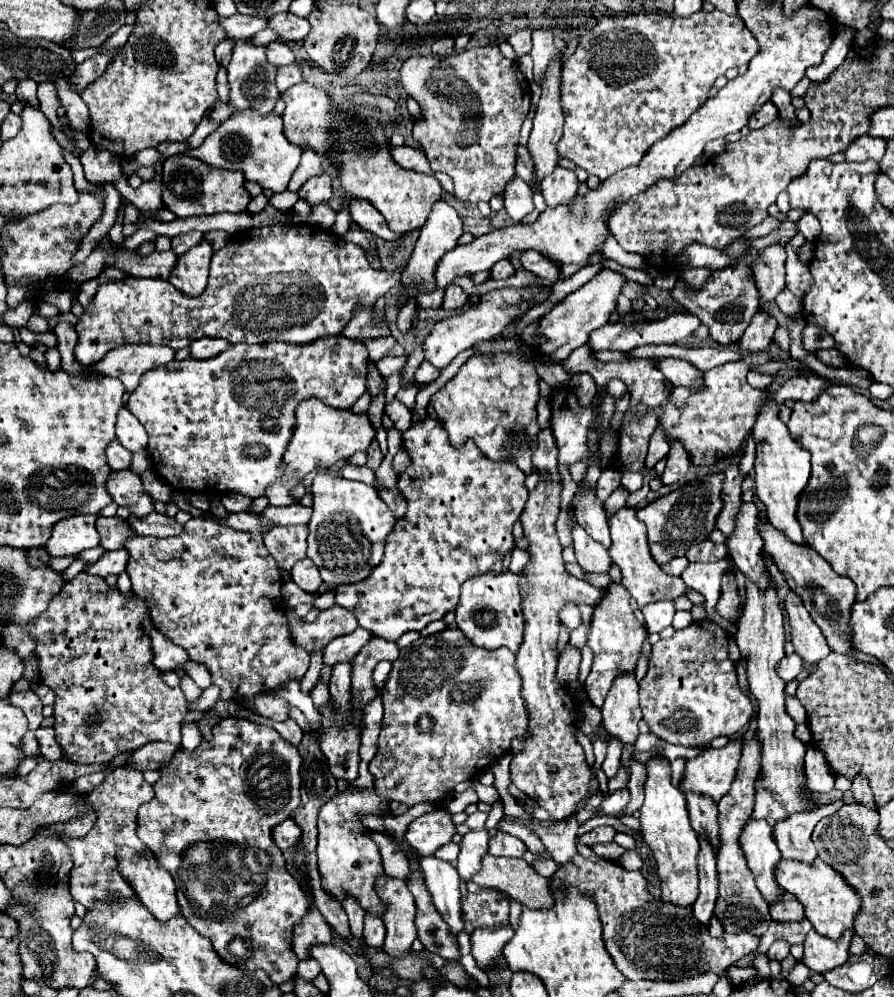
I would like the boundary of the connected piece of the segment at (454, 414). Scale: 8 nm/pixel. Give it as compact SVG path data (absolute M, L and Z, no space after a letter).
M477 353L431 397L427 413L445 425L453 447L473 439L487 459L513 461L525 475L531 475L535 437L541 431L535 411L539 397L539 375L529 353Z

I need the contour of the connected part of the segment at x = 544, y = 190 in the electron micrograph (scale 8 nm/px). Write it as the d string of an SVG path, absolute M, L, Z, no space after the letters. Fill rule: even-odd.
M555 167L555 171L541 181L541 195L545 197L547 207L571 205L573 197L577 195L577 189L577 175L563 167Z

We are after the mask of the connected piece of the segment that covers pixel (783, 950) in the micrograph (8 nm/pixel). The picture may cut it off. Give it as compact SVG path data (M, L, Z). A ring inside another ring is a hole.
M783 939L775 941L775 943L769 947L769 953L767 953L767 957L771 957L771 959L785 959L787 955L789 955L789 943L783 941Z

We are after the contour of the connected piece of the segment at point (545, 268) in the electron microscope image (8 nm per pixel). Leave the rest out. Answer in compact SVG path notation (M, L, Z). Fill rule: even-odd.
M525 251L525 253L521 253L519 261L521 261L523 269L527 269L527 271L531 271L531 273L539 275L539 277L545 277L545 279L555 281L555 279L557 279L557 275L559 275L559 269L557 269L551 261L547 261L541 253Z

